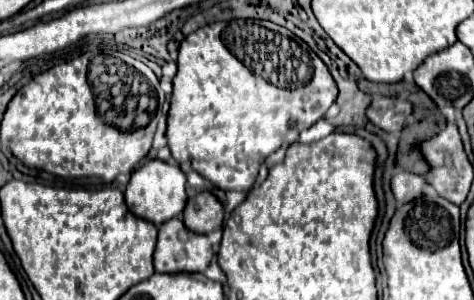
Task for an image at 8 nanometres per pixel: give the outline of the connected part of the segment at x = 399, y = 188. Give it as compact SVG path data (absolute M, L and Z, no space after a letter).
M403 170L395 172L391 178L391 190L393 190L397 206L423 196L425 184L427 184L425 178L419 174L411 174L411 172L403 172Z

